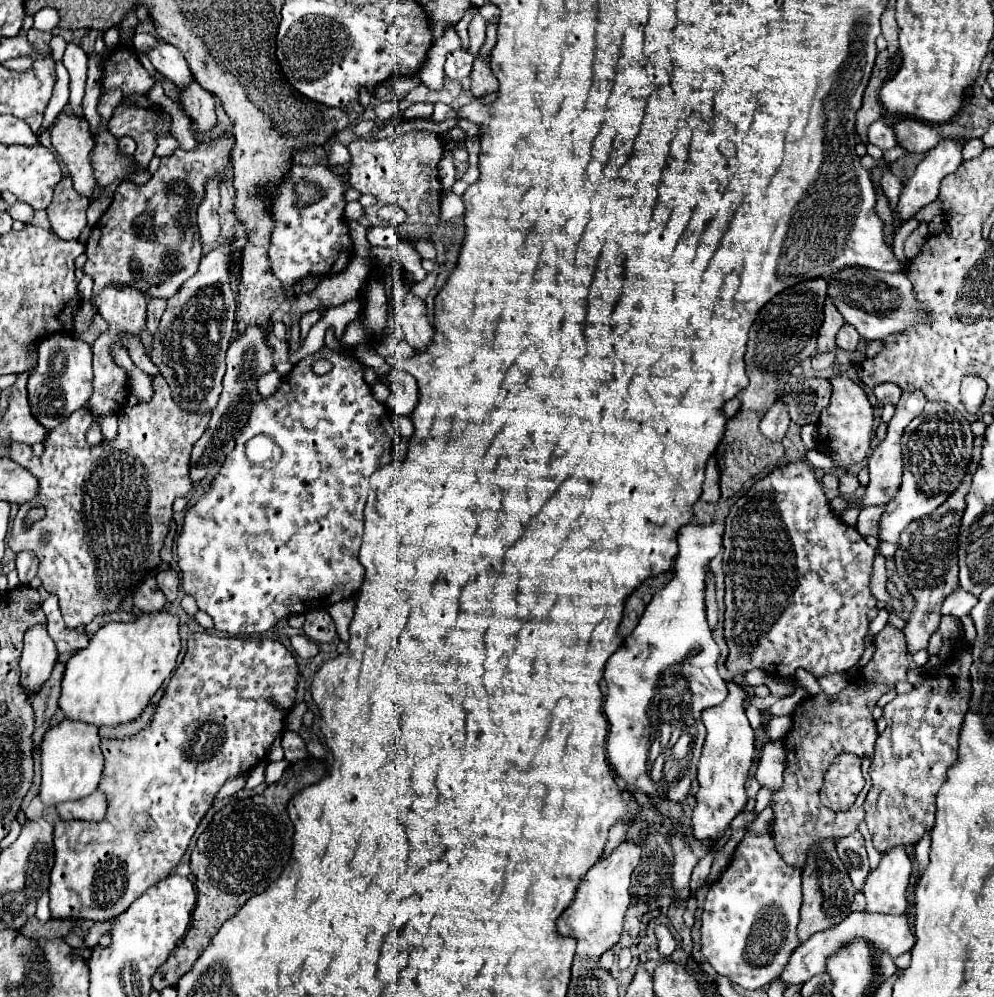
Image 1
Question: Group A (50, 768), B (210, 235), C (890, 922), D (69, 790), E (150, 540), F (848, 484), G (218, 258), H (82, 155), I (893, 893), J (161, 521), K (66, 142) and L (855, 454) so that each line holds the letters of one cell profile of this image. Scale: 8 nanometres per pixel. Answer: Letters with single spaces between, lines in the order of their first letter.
A D
B
C
E J
F
G
H K
I
L

